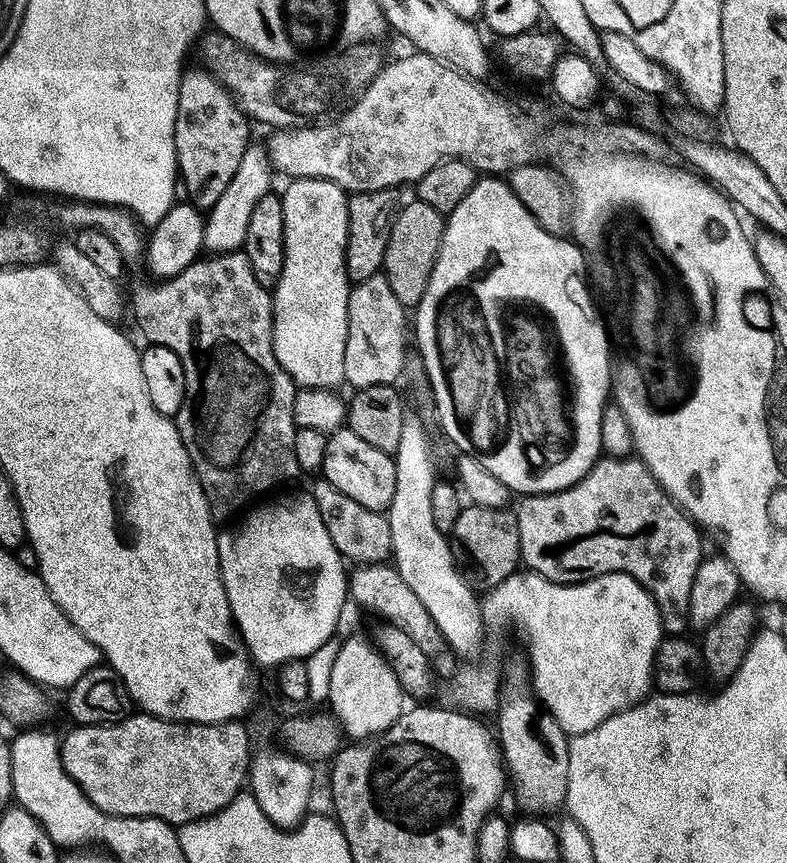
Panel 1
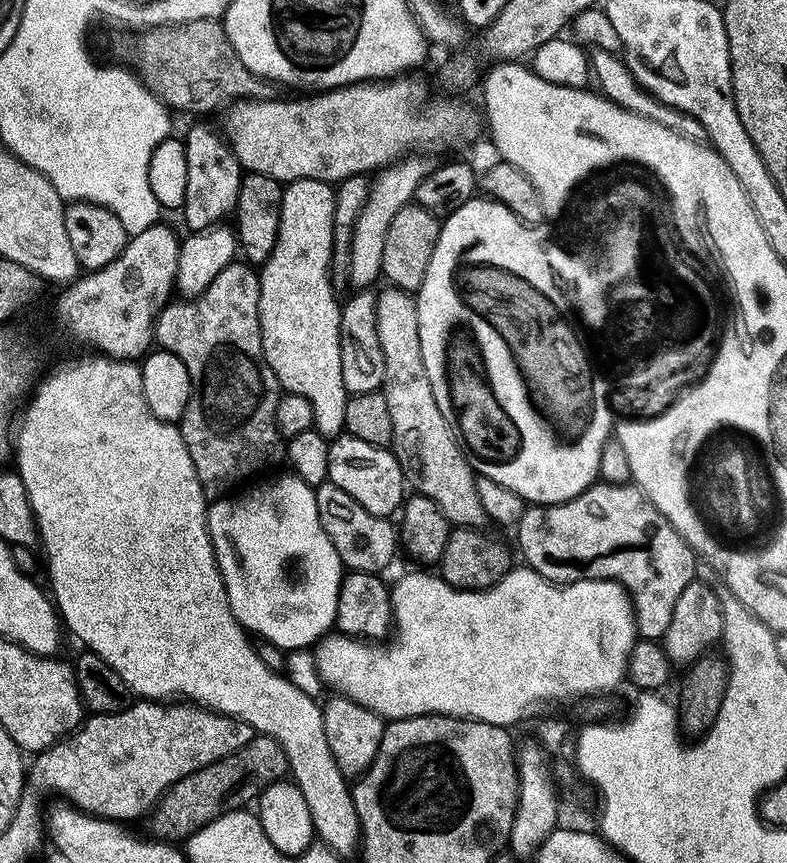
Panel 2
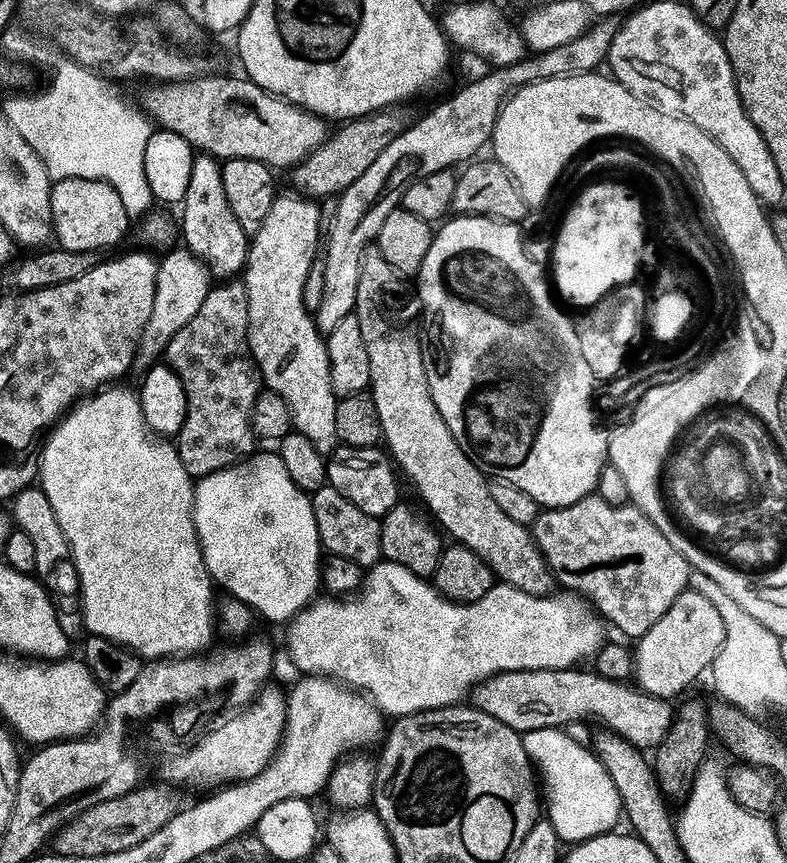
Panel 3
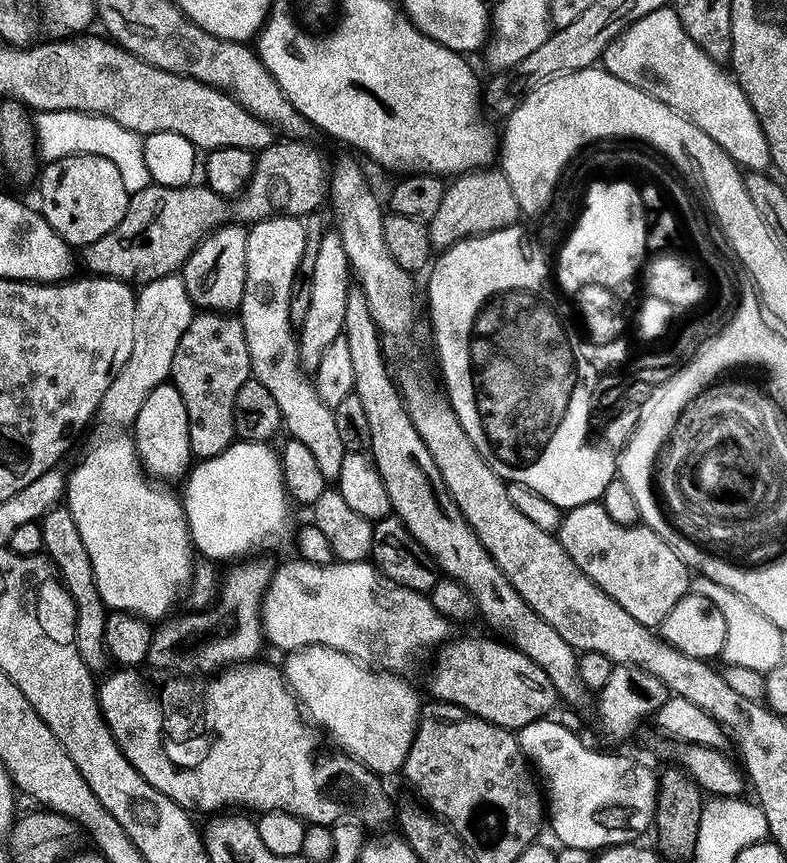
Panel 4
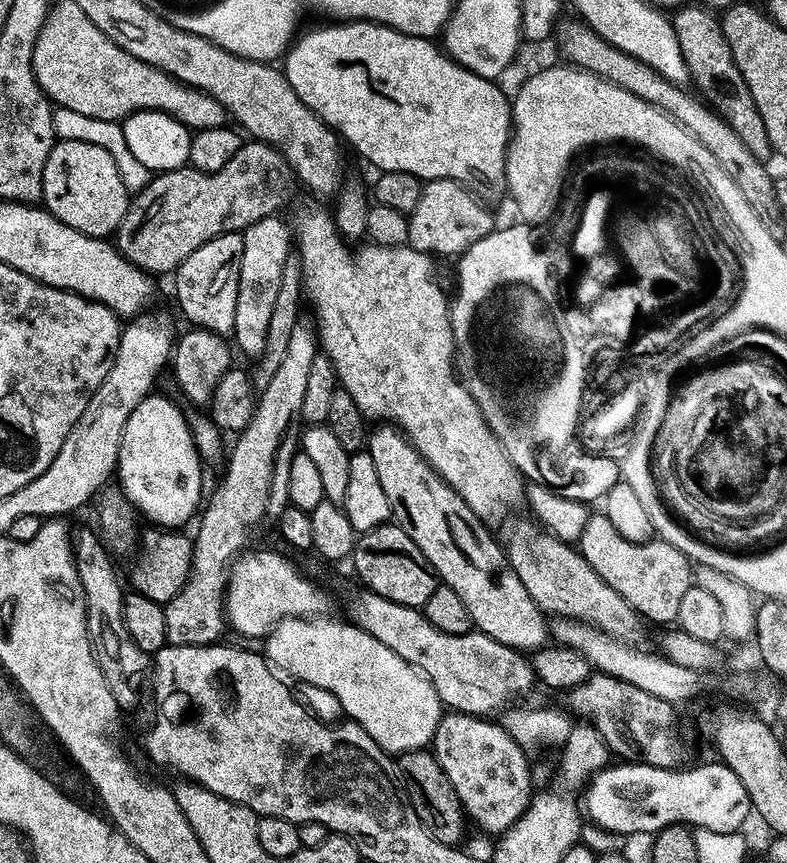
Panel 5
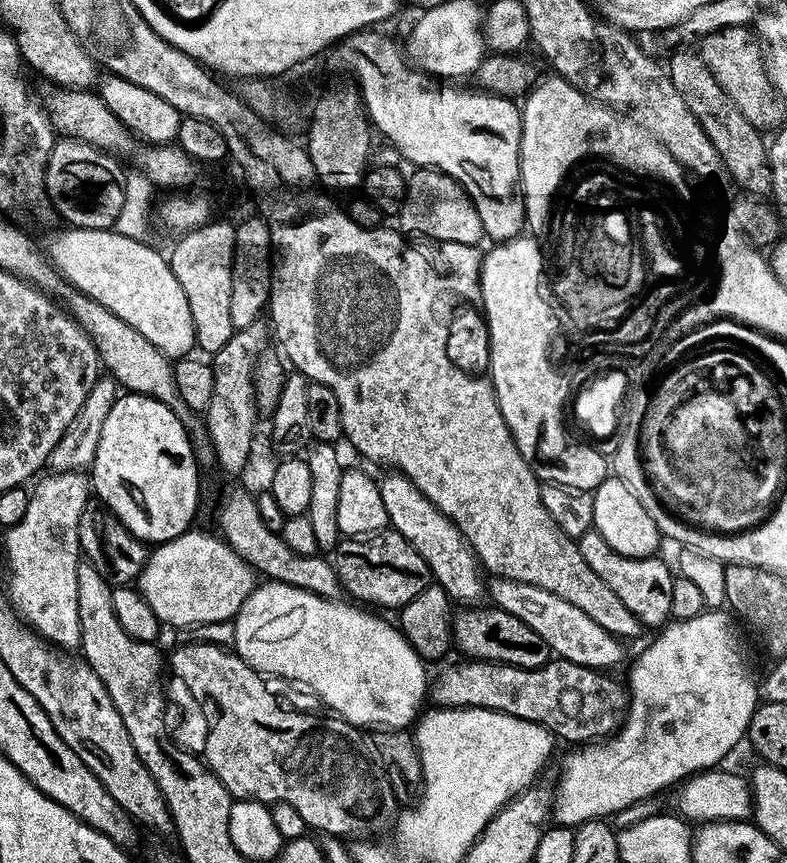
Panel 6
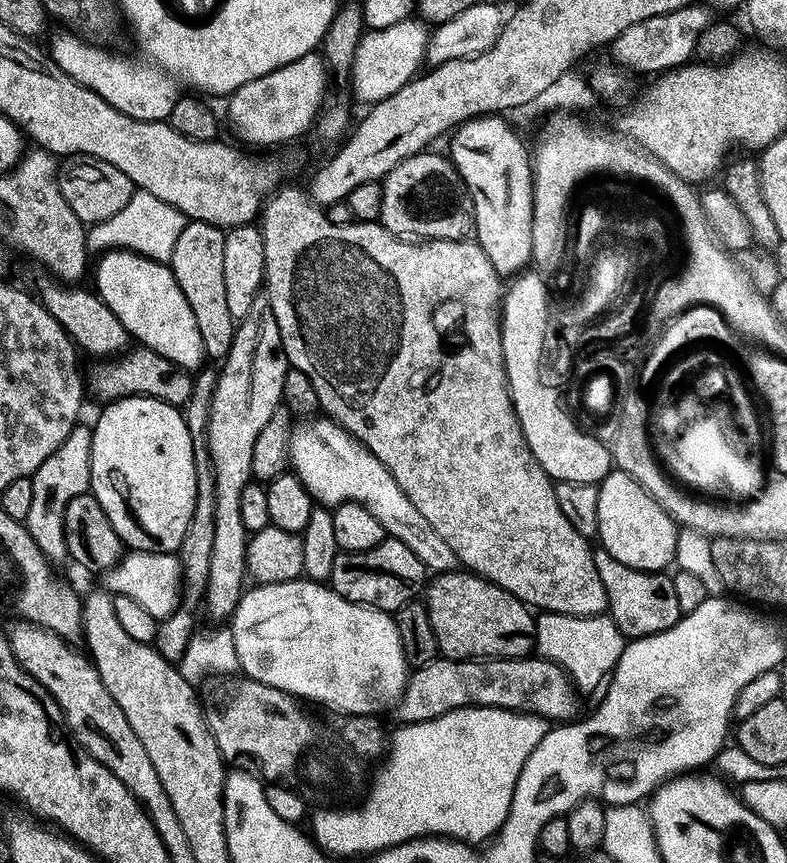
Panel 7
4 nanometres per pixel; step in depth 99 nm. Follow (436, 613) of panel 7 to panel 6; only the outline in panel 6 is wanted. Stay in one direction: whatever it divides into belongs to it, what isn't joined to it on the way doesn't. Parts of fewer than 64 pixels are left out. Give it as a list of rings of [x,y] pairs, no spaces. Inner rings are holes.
[[[503,607],[493,612],[464,612],[454,620],[454,644],[472,660],[487,660],[498,664],[510,664],[516,668],[536,669],[550,662],[550,653],[546,642],[526,626],[514,614]]]

